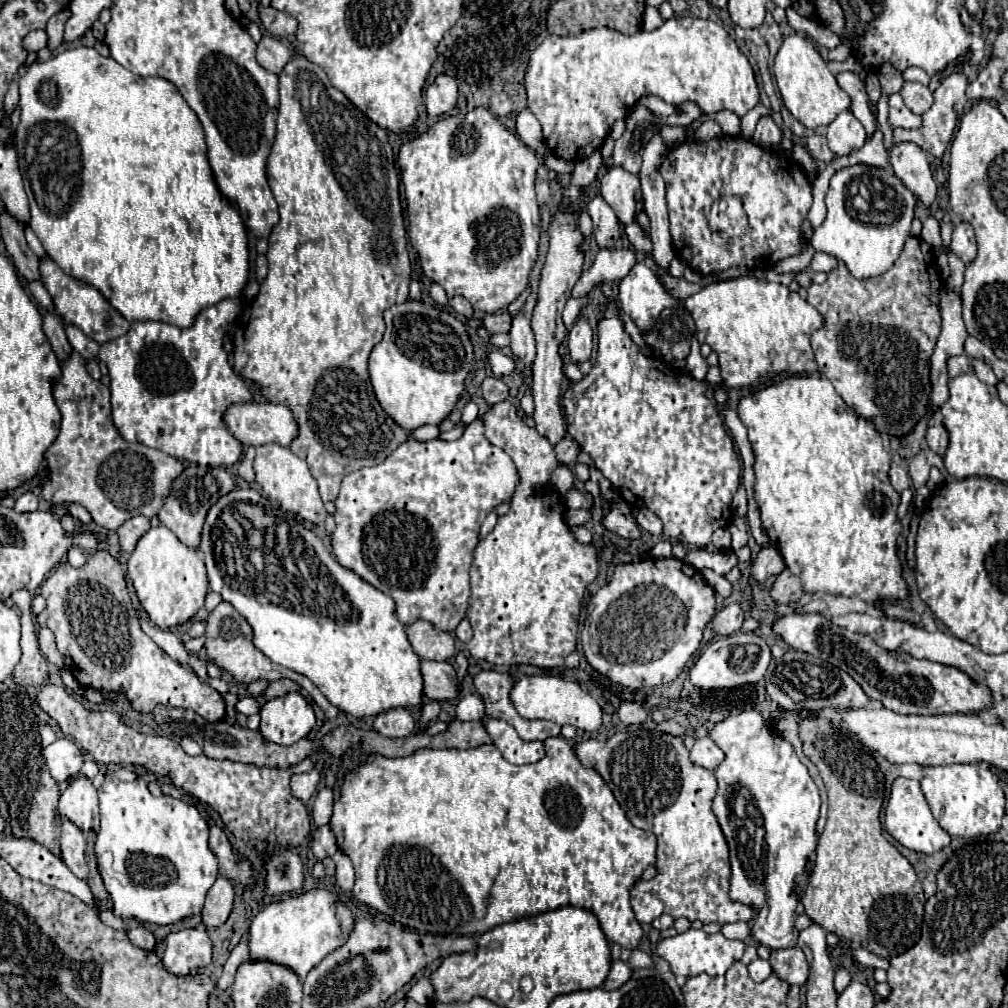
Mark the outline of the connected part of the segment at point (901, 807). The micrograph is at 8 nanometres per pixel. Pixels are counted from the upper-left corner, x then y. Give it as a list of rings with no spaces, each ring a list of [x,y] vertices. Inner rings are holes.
[[[898,776],[892,782],[888,806],[884,812],[884,828],[902,846],[906,846],[914,852],[920,852],[920,854],[934,854],[950,844],[950,836],[946,834],[946,830],[936,822],[936,818],[930,812],[930,806],[920,790],[920,782],[902,778],[902,776]]]

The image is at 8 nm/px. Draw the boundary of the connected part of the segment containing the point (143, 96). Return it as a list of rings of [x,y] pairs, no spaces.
[[[78,46],[68,48],[46,62],[32,64],[24,76],[20,78],[20,124],[16,128],[16,152],[18,164],[24,178],[24,188],[30,198],[32,220],[30,226],[40,238],[46,254],[72,278],[96,288],[102,296],[128,320],[156,320],[168,322],[180,328],[188,328],[194,324],[198,312],[202,308],[214,306],[220,300],[238,296],[250,274],[248,260],[248,234],[244,220],[228,198],[216,186],[216,180],[208,162],[208,146],[204,140],[202,124],[196,112],[186,104],[176,86],[164,78],[142,78],[120,66],[114,58],[104,58],[96,52],[96,48]]]

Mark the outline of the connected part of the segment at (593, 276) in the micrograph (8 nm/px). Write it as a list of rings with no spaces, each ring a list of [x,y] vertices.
[[[622,248],[622,250],[600,250],[594,264],[580,276],[580,280],[576,282],[572,296],[584,296],[588,294],[598,282],[614,282],[614,280],[622,280],[632,266],[638,262],[638,256],[634,250],[630,248]]]

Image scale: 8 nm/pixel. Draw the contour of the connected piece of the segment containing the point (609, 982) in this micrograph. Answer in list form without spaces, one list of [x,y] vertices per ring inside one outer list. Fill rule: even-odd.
[[[614,960],[610,964],[610,972],[604,980],[604,990],[616,990],[618,986],[622,986],[626,982],[626,978],[630,978],[630,968],[622,962],[622,960]]]

